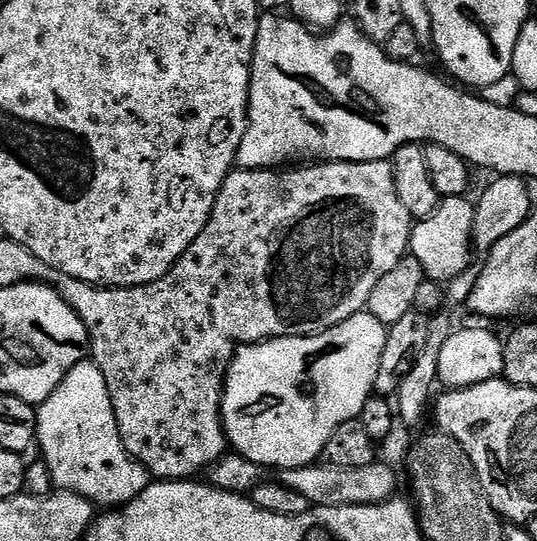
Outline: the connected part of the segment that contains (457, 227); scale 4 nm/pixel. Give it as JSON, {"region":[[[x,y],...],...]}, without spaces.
{"region":[[[466,196],[441,197],[436,210],[428,218],[417,221],[410,231],[409,255],[424,266],[430,282],[449,282],[472,264],[473,218],[475,205]]]}

